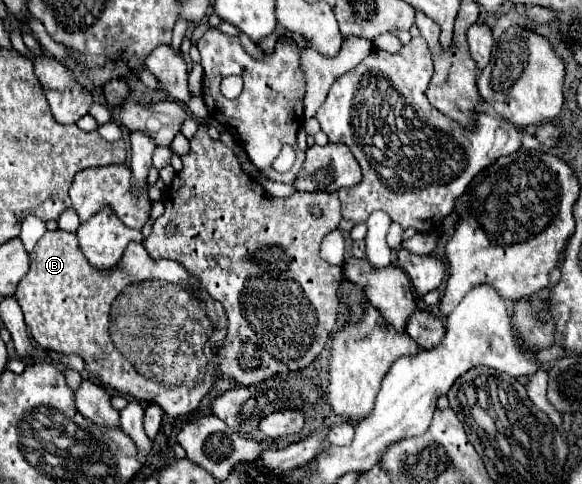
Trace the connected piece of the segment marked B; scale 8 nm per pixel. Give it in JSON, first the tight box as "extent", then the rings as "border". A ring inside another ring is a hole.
{"extent":[16,229,216,417],"border":[[[62,229],[46,231],[46,235],[36,243],[34,251],[30,253],[30,271],[20,281],[16,289],[16,301],[22,307],[24,321],[30,329],[32,339],[50,349],[60,353],[76,353],[84,359],[86,371],[100,379],[104,385],[114,387],[122,393],[134,395],[138,401],[148,401],[160,405],[168,415],[178,417],[194,411],[202,397],[210,391],[214,383],[216,373],[216,361],[210,363],[210,367],[204,367],[200,371],[200,381],[196,381],[192,387],[178,385],[178,387],[166,387],[164,383],[158,383],[156,379],[150,379],[146,375],[140,375],[124,355],[116,349],[116,345],[110,339],[110,323],[108,323],[108,307],[112,301],[124,291],[124,287],[144,281],[144,279],[164,279],[166,283],[172,283],[172,273],[182,273],[182,287],[190,287],[188,273],[184,275],[184,267],[174,261],[154,261],[142,243],[130,243],[124,251],[120,263],[114,269],[100,271],[98,267],[92,267],[86,259],[86,255],[78,247],[76,233],[66,233]]]}

